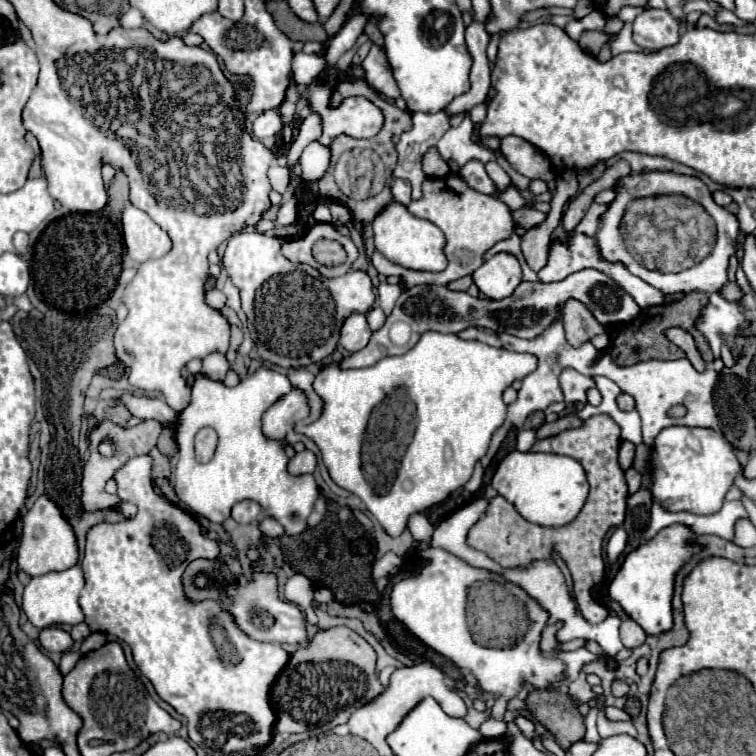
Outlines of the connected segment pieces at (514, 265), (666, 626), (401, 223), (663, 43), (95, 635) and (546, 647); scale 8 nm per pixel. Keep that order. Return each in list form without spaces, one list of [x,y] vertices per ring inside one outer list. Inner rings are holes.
[[[498,252],[472,274],[472,280],[486,298],[500,300],[512,294],[514,288],[522,282],[522,268],[516,256]]]
[[[672,524],[662,528],[654,538],[640,544],[636,550],[626,554],[624,564],[610,580],[606,592],[616,600],[624,612],[648,634],[658,636],[672,628],[672,592],[676,572],[690,562],[694,554],[702,550],[702,544],[696,542],[696,534],[686,524]]]
[[[390,202],[372,222],[374,228],[374,242],[376,250],[382,252],[388,260],[414,270],[428,270],[428,272],[440,272],[446,268],[448,260],[444,254],[446,238],[438,226],[434,226],[428,220],[420,220],[412,216],[404,204]]]
[[[646,8],[634,20],[634,42],[644,50],[662,50],[678,42],[680,22],[668,10]]]
[[[93,632],[88,636],[81,644],[80,652],[82,655],[86,655],[88,652],[100,648],[107,642],[106,636],[100,632]]]
[[[546,626],[546,628],[542,630],[540,648],[542,648],[544,652],[550,652],[554,646],[556,646],[556,642],[554,642],[554,632],[552,632],[552,626]]]

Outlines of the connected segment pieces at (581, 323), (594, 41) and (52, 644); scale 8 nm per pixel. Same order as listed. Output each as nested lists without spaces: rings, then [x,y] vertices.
[[[566,302],[564,312],[562,312],[562,324],[566,330],[566,340],[578,348],[584,342],[592,340],[594,336],[604,332],[604,326],[600,326],[592,314],[588,312],[588,308],[580,302]]]
[[[584,32],[582,34],[582,38],[578,40],[578,44],[586,50],[586,52],[590,52],[590,54],[598,54],[598,50],[604,46],[604,44],[608,44],[608,42],[612,42],[616,38],[616,34],[606,34],[606,32]]]
[[[44,628],[38,636],[40,644],[48,652],[68,652],[72,648],[72,638],[62,628]]]

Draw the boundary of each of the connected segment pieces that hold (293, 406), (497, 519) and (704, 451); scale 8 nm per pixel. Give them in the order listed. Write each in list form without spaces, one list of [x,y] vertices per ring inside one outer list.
[[[294,390],[292,394],[284,396],[282,400],[278,400],[276,404],[272,404],[264,416],[262,416],[262,430],[268,438],[276,438],[276,440],[284,440],[286,430],[296,424],[298,420],[308,416],[308,404],[304,400],[304,396]]]
[[[592,416],[586,420],[584,426],[580,428],[572,428],[572,430],[564,430],[558,436],[550,436],[544,440],[538,440],[532,450],[534,452],[554,452],[554,454],[564,454],[564,456],[574,456],[578,458],[578,462],[582,462],[582,468],[586,470],[588,482],[590,482],[590,496],[582,508],[582,512],[578,514],[578,518],[574,522],[570,522],[568,526],[562,528],[544,528],[544,526],[536,526],[526,522],[516,510],[514,506],[506,500],[506,498],[492,498],[488,504],[486,514],[470,528],[468,532],[468,542],[472,548],[482,550],[486,556],[490,556],[492,560],[496,560],[502,568],[524,568],[530,566],[536,560],[550,560],[552,552],[558,552],[558,556],[566,562],[572,580],[574,580],[574,596],[578,598],[578,606],[580,612],[584,616],[586,622],[590,624],[598,624],[602,620],[608,618],[608,610],[592,596],[592,588],[598,586],[604,578],[604,560],[602,560],[602,540],[606,536],[606,532],[612,526],[620,526],[624,522],[624,512],[626,512],[626,498],[628,498],[628,486],[624,480],[624,470],[618,464],[618,446],[620,446],[620,428],[616,426],[616,422],[612,422],[612,418],[608,416]]]
[[[668,426],[658,434],[652,450],[652,496],[670,512],[714,514],[722,508],[724,494],[740,470],[734,448],[720,432],[712,428]]]

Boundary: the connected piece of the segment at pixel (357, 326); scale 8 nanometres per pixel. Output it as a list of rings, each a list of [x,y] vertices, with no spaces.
[[[352,314],[346,318],[342,332],[340,332],[340,346],[348,352],[358,352],[362,350],[372,336],[372,330],[368,328],[368,322],[364,314]]]

